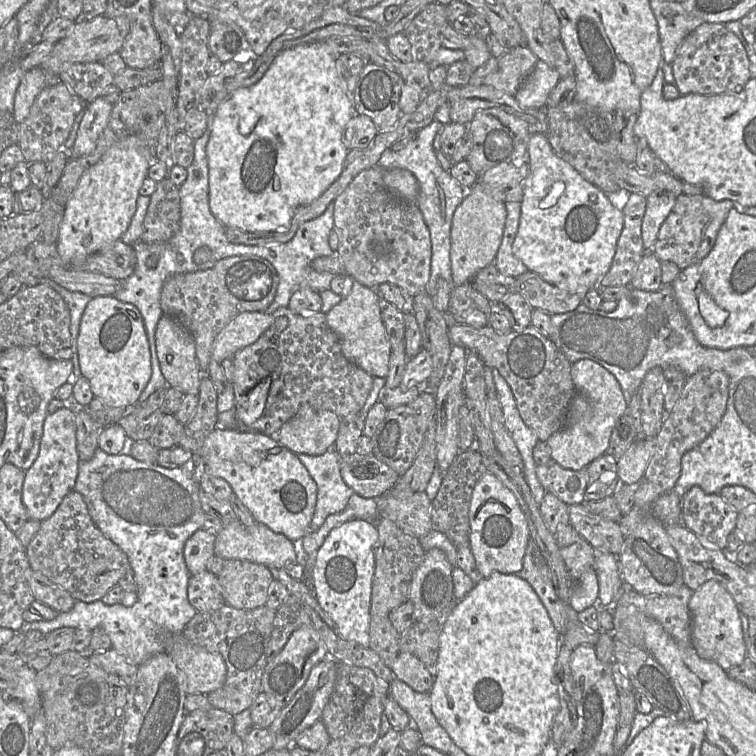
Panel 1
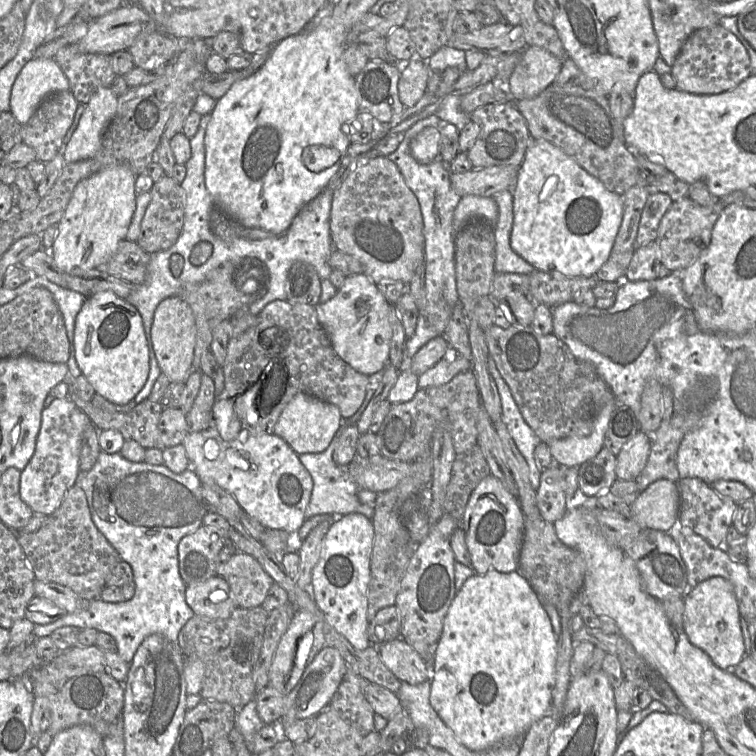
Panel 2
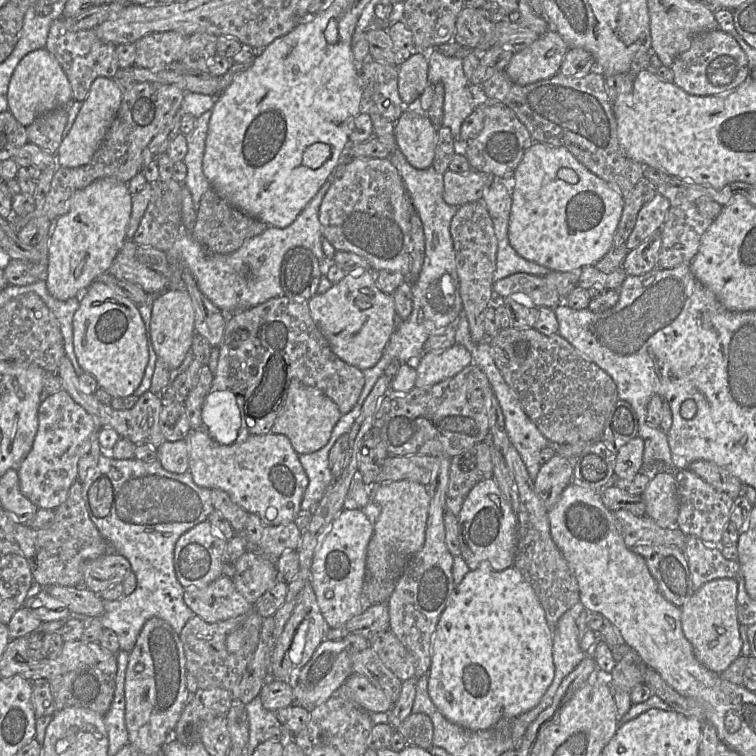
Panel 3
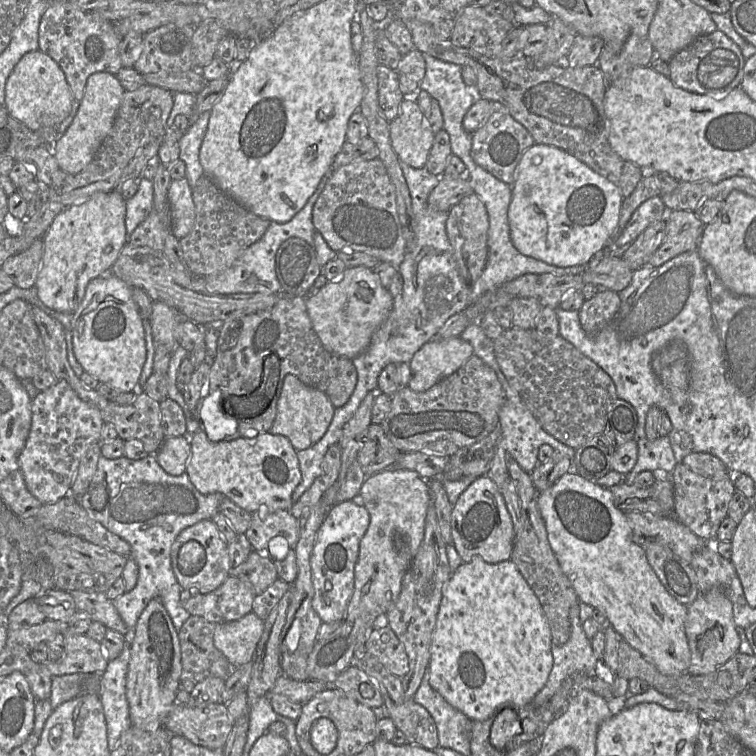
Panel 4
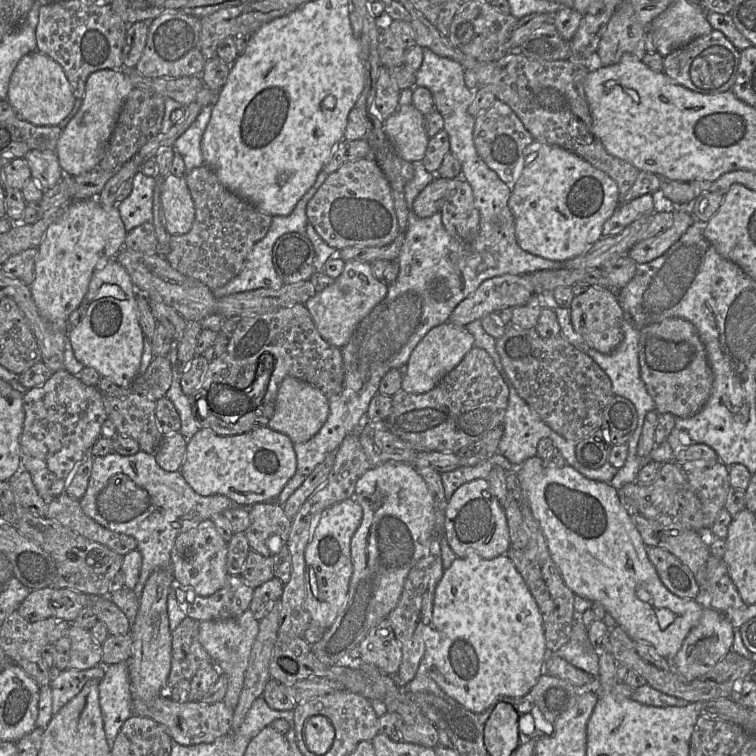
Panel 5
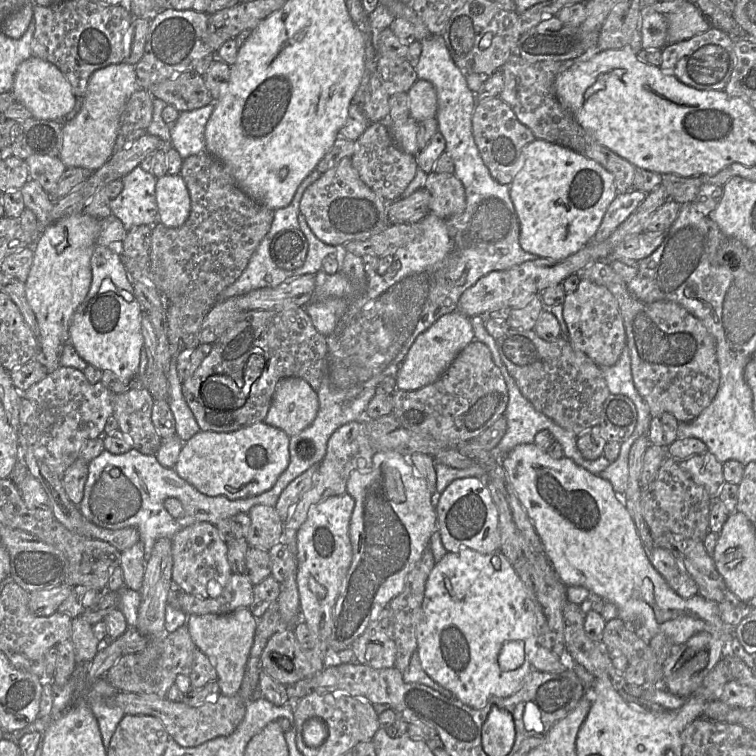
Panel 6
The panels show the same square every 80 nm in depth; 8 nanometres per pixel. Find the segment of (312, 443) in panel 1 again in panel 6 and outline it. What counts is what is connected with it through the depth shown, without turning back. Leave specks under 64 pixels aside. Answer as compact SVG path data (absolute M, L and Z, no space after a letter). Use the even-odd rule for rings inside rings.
M285 377L277 383L264 422L291 437L306 429L318 410L318 395L310 384L301 378Z

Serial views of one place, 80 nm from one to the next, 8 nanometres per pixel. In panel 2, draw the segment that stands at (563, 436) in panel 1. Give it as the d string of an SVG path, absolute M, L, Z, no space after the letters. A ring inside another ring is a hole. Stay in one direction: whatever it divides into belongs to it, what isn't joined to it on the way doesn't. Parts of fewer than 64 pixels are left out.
M616 399L608 401L592 422L592 431L584 437L566 437L548 444L553 462L560 466L579 467L595 457L604 447L604 437L611 414L617 406Z

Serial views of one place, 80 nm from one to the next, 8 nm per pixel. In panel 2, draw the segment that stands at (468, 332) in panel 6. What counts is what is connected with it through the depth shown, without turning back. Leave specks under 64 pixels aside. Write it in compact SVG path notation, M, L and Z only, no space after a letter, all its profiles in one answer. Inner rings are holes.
M449 346L441 360L418 376L418 387L424 389L441 386L451 381L459 373L471 368L471 361Z

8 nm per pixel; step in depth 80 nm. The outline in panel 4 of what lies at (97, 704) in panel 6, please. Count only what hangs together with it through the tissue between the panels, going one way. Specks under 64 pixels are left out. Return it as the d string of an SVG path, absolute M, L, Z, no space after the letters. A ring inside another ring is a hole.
M126 643L120 655L108 662L100 681L98 695L103 706L110 752L116 748L121 735L131 727L126 697L129 660L130 643Z

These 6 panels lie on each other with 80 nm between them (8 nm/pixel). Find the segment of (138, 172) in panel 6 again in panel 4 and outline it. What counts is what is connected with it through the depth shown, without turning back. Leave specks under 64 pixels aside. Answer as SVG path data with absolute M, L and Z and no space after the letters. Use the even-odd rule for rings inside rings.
M141 177L139 179L138 191L132 198L126 200L125 225L127 242L129 236L153 209L153 193L153 181Z

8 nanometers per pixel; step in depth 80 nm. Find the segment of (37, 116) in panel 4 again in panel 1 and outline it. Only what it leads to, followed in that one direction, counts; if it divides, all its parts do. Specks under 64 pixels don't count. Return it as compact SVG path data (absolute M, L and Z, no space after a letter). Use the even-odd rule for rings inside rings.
M41 66L34 67L24 73L16 90L13 116L17 123L23 122L37 95L46 87L60 81L59 76L46 72Z

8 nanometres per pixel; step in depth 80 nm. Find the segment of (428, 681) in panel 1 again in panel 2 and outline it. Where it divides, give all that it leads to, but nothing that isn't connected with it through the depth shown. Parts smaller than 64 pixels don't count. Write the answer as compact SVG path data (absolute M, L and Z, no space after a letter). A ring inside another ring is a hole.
M403 640L384 642L378 647L378 652L385 666L401 682L418 685L428 679L424 660Z

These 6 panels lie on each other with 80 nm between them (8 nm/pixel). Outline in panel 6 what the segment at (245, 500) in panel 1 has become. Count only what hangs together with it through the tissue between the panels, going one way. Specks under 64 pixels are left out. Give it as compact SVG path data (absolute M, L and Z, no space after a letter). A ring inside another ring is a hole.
M258 422L233 432L213 432L200 430L180 451L174 471L207 496L224 496L230 500L256 496L271 489L289 464L290 437L281 429Z

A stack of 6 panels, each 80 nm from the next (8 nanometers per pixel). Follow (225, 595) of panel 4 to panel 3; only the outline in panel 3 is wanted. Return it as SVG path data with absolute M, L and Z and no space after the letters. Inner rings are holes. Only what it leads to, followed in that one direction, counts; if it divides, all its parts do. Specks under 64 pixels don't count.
M222 575L205 588L185 589L185 604L207 623L225 621L254 609L236 589L231 578Z

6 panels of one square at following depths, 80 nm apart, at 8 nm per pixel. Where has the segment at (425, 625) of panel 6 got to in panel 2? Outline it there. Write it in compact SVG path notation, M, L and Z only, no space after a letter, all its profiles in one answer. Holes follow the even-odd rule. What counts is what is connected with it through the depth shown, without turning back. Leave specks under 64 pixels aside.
M490 567L484 575L474 574L469 577L459 590L443 622L434 661L434 677L430 688L430 704L442 721L453 731L457 740L472 751L485 751L503 742L513 742L524 736L537 721L551 715L552 693L556 684L556 658L558 652L558 636L554 634L551 620L538 595L518 570L501 573Z

